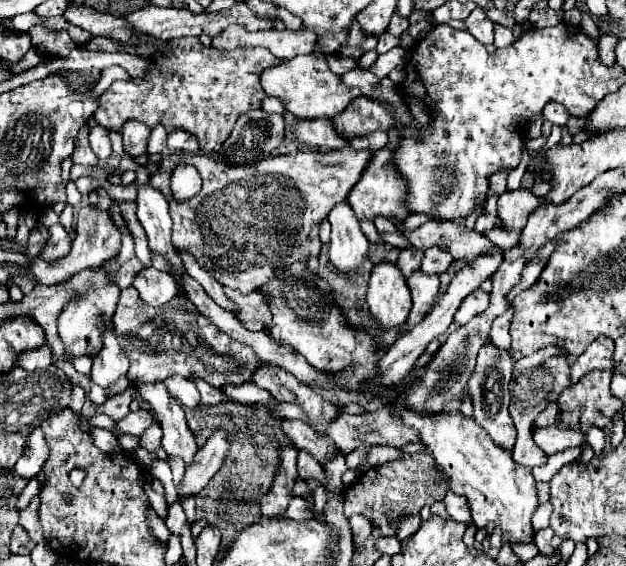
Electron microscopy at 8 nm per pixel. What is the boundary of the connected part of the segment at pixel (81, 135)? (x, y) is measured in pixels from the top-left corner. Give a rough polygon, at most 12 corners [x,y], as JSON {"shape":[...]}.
{"shape":[[86,124],[78,132],[72,154],[74,164],[96,166],[96,154],[90,150]]}

